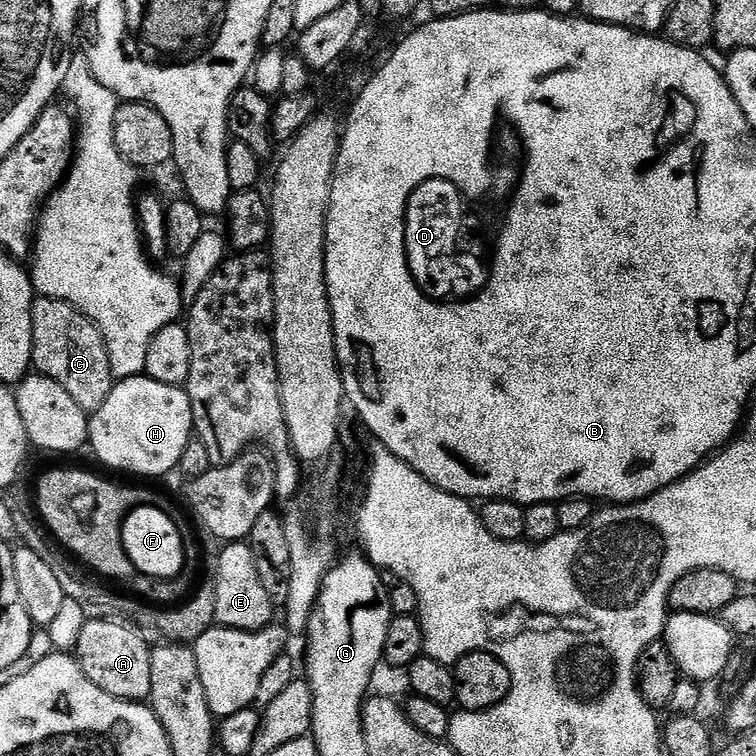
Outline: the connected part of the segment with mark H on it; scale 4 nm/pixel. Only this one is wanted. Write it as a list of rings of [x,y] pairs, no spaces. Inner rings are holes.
[[[146,374],[143,376],[135,376],[129,380],[122,380],[113,383],[110,390],[110,398],[106,398],[106,402],[102,402],[102,406],[98,411],[91,413],[88,422],[88,439],[90,441],[90,449],[108,468],[117,468],[120,472],[133,472],[136,476],[164,476],[171,468],[175,469],[179,465],[182,458],[182,450],[186,450],[186,446],[194,438],[194,429],[192,426],[192,407],[190,406],[190,398],[187,391],[183,387],[174,384],[163,384],[157,380],[151,380]]]

